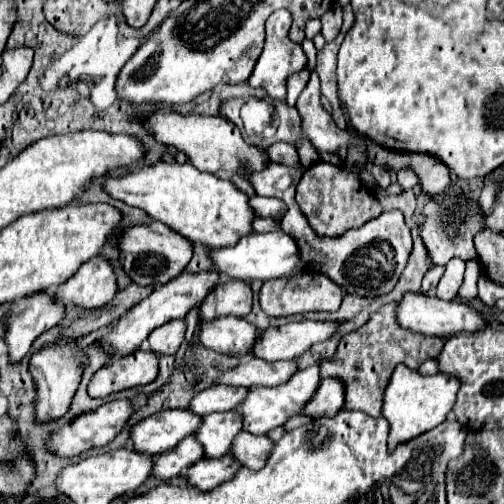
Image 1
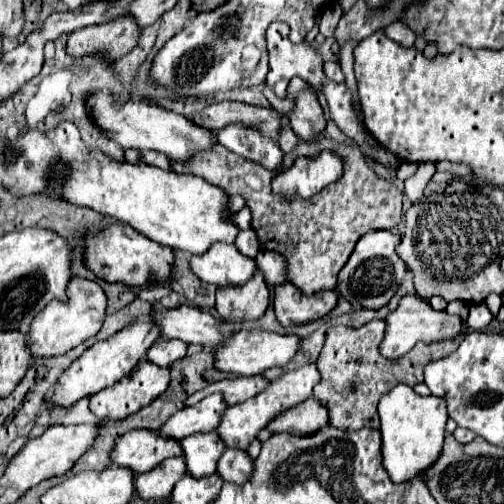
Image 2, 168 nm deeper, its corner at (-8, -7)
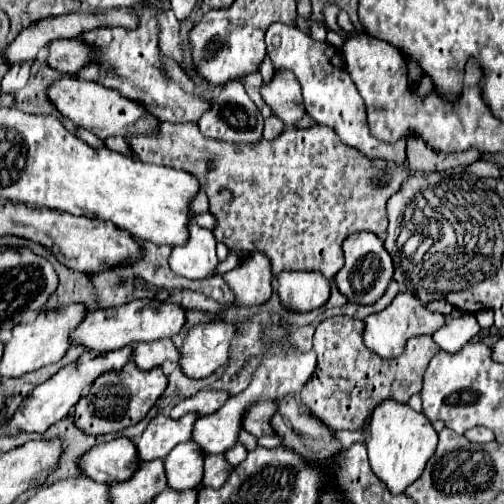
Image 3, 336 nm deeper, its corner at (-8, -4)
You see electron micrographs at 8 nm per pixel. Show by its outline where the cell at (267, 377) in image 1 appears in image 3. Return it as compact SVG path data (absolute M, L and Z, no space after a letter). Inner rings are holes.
M200 390L198 394L194 394L194 396L186 398L184 402L176 404L170 410L170 416L172 418L180 418L186 412L198 412L200 416L202 414L206 416L206 414L216 412L228 398L230 398L230 394L226 390Z

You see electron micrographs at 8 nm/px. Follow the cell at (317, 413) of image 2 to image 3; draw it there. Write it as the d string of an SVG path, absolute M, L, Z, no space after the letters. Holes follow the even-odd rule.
M268 400L268 402L260 402L254 404L246 416L244 416L244 430L248 430L250 434L254 434L256 438L260 436L272 436L274 428L272 428L272 416L278 410L278 402L276 400Z

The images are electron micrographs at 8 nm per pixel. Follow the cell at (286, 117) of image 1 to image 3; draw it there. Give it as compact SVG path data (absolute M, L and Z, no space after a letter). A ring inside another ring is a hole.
M152 10L142 14L140 26L136 30L126 28L98 28L92 32L84 32L82 38L98 48L98 54L94 58L92 66L86 66L80 70L80 78L94 80L102 86L120 90L122 96L134 98L136 102L144 104L152 114L156 114L160 120L166 122L198 122L204 112L210 110L210 102L192 94L186 94L170 82L164 72L158 58L158 22L154 18L156 14Z

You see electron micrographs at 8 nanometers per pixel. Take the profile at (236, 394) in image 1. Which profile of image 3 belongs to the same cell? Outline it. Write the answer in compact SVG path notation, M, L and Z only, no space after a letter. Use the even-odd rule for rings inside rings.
M190 412L178 420L166 414L154 416L148 428L144 430L142 438L136 442L140 460L146 462L146 460L156 460L156 458L166 458L176 444L192 440L196 420L198 420L196 412Z

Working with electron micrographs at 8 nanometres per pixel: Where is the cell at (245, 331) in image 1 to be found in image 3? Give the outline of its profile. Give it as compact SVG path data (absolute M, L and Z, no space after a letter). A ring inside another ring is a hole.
M142 298L122 306L90 312L86 320L76 328L76 332L72 332L72 342L104 354L110 350L124 348L132 342L154 342L160 338L172 338L184 328L184 324L186 324L186 310L182 306L172 302L162 302L158 298L152 298L152 300Z

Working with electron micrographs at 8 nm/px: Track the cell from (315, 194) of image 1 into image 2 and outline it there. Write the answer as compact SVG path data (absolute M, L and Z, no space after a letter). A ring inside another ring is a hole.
M320 137L320 139L314 139L314 141L300 141L290 153L284 155L284 167L280 167L280 171L268 171L266 167L260 167L260 163L252 163L252 161L248 161L248 159L244 159L244 157L240 157L240 155L228 151L226 147L220 147L220 145L214 145L208 151L198 151L196 155L192 155L190 159L186 159L182 163L170 159L170 169L174 173L200 175L208 183L212 183L212 185L220 187L222 191L226 191L226 195L234 195L234 193L242 195L246 205L252 211L250 225L252 225L252 229L258 235L260 247L264 251L276 251L276 253L280 253L286 259L288 281L292 285L296 285L306 295L314 295L316 291L322 291L322 289L336 289L338 271L346 265L346 261L348 261L356 241L362 235L370 233L370 231L398 227L400 219L402 219L402 193L398 191L398 187L392 181L386 181L386 179L378 177L366 165L366 161L364 161L364 157L362 157L358 147L352 147L352 145L346 145L346 143L336 143L330 137ZM324 149L336 152L344 161L344 175L336 183L326 185L320 193L312 195L310 199L302 199L298 195L292 195L292 199L284 199L284 195L272 193L272 187L270 187L272 175L278 175L280 171L286 171L288 167L292 167L292 163L299 157L313 158Z

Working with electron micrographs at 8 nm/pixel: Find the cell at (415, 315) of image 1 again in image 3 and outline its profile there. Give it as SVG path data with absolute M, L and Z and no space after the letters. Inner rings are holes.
M400 292L386 310L368 316L364 322L366 322L364 344L368 344L368 348L372 348L372 352L376 352L382 358L398 358L404 352L408 338L434 334L438 328L442 328L444 314L430 312L426 306L422 306L422 302L416 296L412 296L412 292Z

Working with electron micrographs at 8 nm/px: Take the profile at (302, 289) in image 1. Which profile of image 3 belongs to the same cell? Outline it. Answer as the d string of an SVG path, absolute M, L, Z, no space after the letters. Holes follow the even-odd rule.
M282 272L278 282L282 306L294 312L312 312L330 298L330 282L318 272Z

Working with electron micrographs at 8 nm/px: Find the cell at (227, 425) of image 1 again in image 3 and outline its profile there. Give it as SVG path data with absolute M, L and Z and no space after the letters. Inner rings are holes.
M194 440L180 442L166 458L168 486L174 490L196 488L204 476L204 454Z

